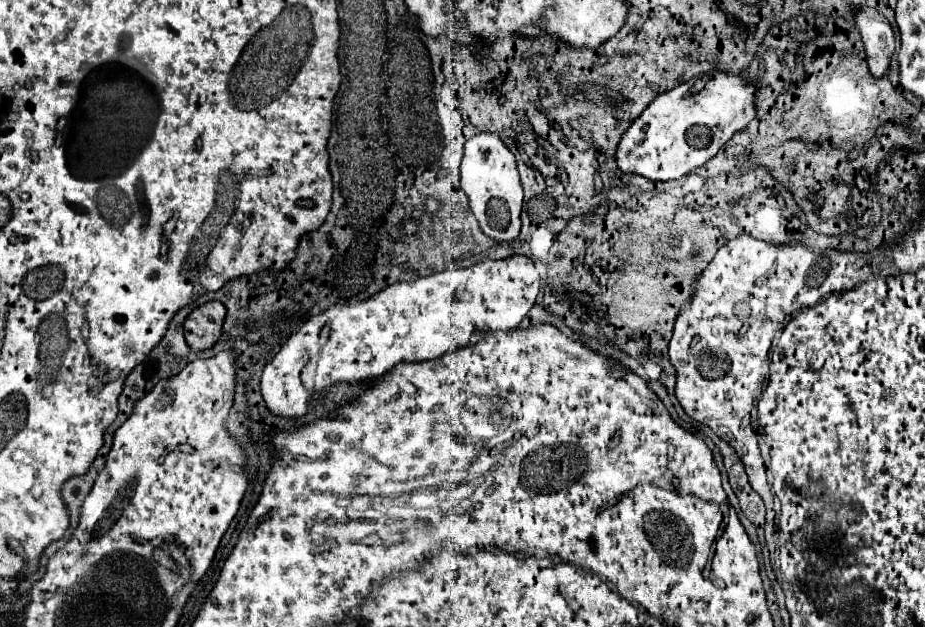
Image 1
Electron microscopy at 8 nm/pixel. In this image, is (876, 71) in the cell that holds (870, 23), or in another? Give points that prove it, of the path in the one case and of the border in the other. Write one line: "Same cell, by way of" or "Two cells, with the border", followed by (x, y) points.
Same cell, by way of (875, 48)

